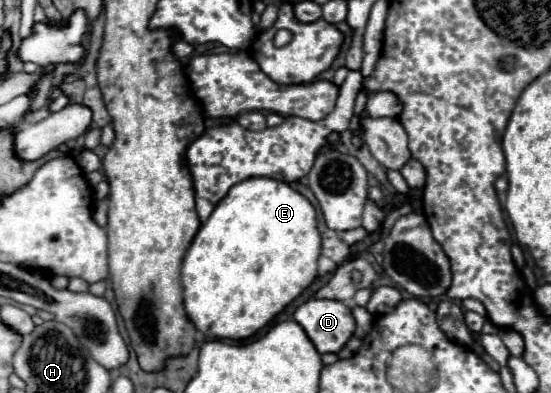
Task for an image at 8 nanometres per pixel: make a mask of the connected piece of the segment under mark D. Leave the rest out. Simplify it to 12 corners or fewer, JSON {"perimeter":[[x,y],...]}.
{"perimeter":[[310,299],[296,309],[320,355],[338,353],[354,333],[340,301]]}

